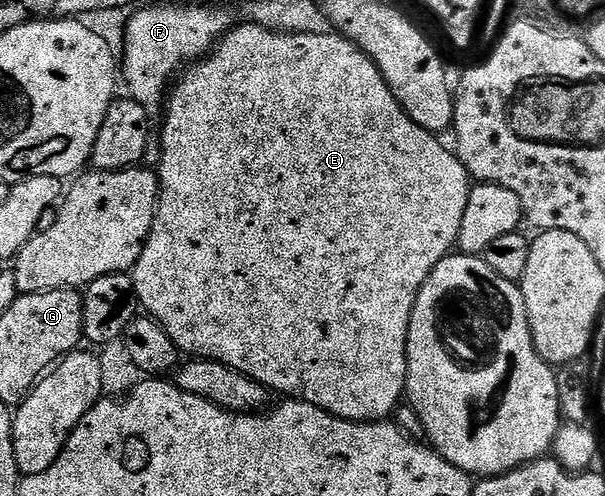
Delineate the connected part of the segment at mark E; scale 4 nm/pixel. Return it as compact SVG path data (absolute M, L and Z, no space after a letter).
M249 23L240 24L237 28L235 25L231 30L225 32L216 47L207 56L195 61L175 81L174 87L167 97L166 112L168 108L168 117L164 120L164 129L161 132L159 129L158 132L158 143L162 150L162 158L158 165L160 201L156 204L156 217L152 223L148 240L144 243L144 249L138 258L136 267L130 272L132 281L136 284L136 299L139 307L164 327L166 334L176 343L181 353L187 354L189 357L213 360L219 364L230 366L234 370L246 374L252 380L257 380L263 388L267 388L273 393L281 392L281 397L304 400L307 404L318 406L343 420L357 420L363 424L387 421L391 417L388 415L399 406L400 400L402 404L406 396L404 391L406 370L408 369L406 366L406 334L410 326L410 314L414 310L414 302L418 298L418 290L422 290L422 286L426 282L426 278L430 278L434 266L438 266L438 262L442 262L442 258L446 258L457 247L458 230L462 230L462 214L466 214L466 202L468 201L470 187L468 171L455 151L449 145L447 148L440 141L443 139L437 133L427 132L425 128L418 126L418 122L414 122L410 118L410 114L406 114L406 110L400 105L398 98L394 98L386 78L382 78L378 66L353 40L348 40L339 34L273 31L271 28L264 27L263 24Z

